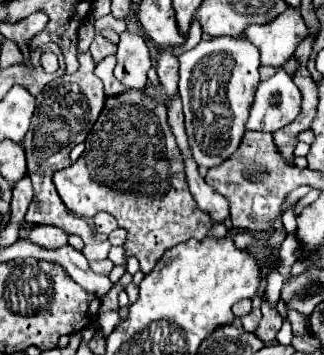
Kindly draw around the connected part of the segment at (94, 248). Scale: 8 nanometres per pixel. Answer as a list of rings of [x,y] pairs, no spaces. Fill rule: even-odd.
[[[78,52],[78,70],[76,74],[64,74],[62,78],[56,78],[44,86],[44,90],[36,96],[36,110],[30,122],[30,130],[22,142],[24,152],[26,152],[26,162],[28,162],[28,174],[34,184],[34,200],[26,212],[26,222],[28,224],[52,224],[68,234],[78,234],[84,240],[84,256],[88,260],[104,260],[110,250],[110,242],[96,242],[92,238],[92,230],[86,222],[86,218],[74,216],[68,208],[64,208],[56,186],[52,182],[54,172],[68,168],[70,162],[70,150],[84,142],[88,132],[92,130],[94,122],[98,120],[104,104],[106,104],[106,94],[102,88],[102,80],[94,74],[94,60],[90,52]]]

